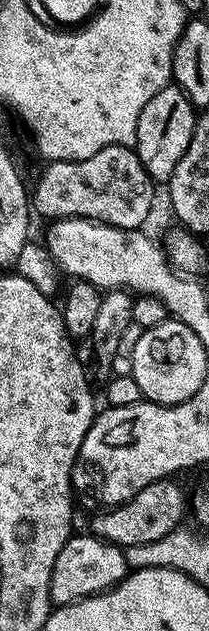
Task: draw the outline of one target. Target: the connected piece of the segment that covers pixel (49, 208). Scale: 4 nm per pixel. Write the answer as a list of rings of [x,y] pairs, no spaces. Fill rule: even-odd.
[[[109,145],[83,161],[52,161],[32,185],[32,209],[45,219],[87,217],[121,229],[141,229],[152,204],[155,182],[128,145]]]

